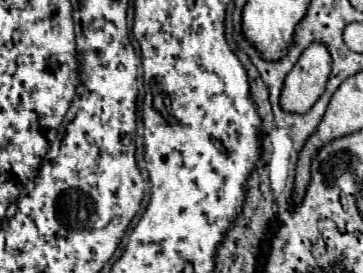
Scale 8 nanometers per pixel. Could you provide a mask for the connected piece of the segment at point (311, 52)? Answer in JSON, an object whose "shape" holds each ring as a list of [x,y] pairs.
{"shape":[[[308,45],[294,69],[288,73],[282,89],[282,109],[292,113],[306,113],[318,101],[326,89],[326,81],[332,71],[332,57],[326,45]]]}

